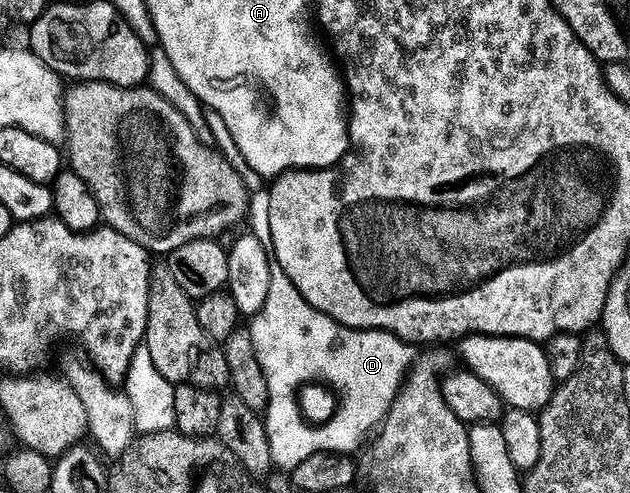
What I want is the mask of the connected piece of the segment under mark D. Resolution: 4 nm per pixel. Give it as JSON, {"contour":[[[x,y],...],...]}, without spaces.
{"contour":[[[277,265],[270,268],[268,301],[264,309],[253,316],[251,323],[254,324],[249,324],[248,330],[266,379],[303,379],[305,384],[321,381],[329,385],[340,400],[337,411],[342,414],[342,419],[346,419],[346,427],[354,423],[354,427],[358,427],[358,435],[369,436],[390,414],[416,362],[415,344],[407,343],[399,335],[390,331],[356,331],[352,327],[339,325],[335,319],[308,305],[300,289],[292,285],[288,273],[284,273],[284,269]]]}

